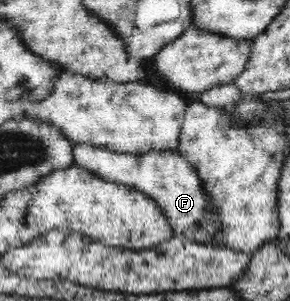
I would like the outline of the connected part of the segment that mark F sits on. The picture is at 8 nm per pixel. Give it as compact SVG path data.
M91 143L73 144L74 165L87 169L107 182L132 186L156 201L172 226L174 236L201 244L212 244L222 226L214 204L197 169L178 151L149 151L145 154L121 154Z

